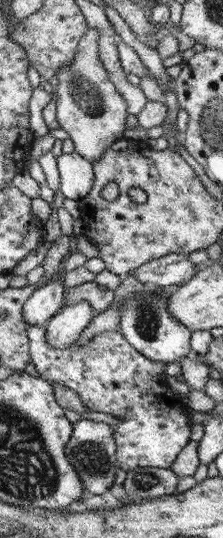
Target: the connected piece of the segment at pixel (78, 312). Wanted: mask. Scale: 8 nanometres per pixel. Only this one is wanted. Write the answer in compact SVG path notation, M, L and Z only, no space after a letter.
M77 303L71 307L61 307L57 315L49 319L45 325L47 341L51 347L67 349L77 341L81 331L87 327L87 323L95 317L91 307L87 303Z

